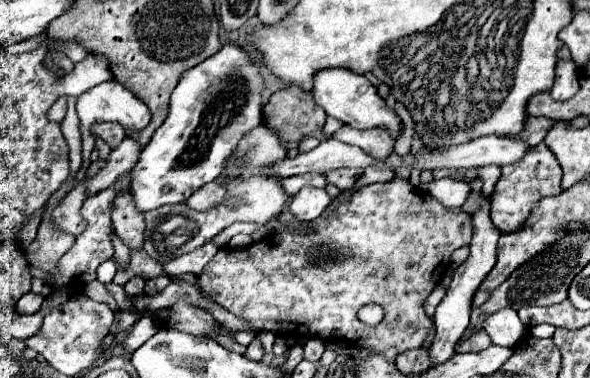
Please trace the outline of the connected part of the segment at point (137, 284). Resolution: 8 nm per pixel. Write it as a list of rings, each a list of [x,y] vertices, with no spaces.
[[[137,275],[136,277],[130,279],[123,287],[127,295],[133,297],[143,291],[143,285],[145,285],[145,277]]]

